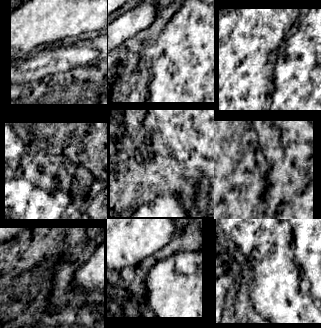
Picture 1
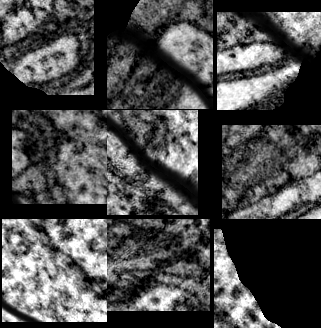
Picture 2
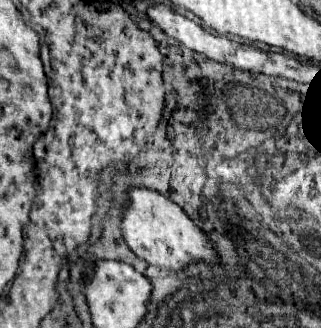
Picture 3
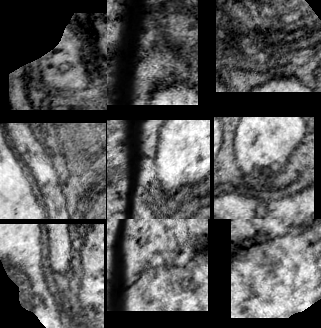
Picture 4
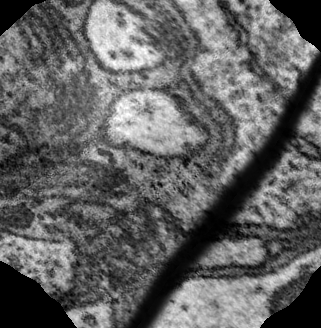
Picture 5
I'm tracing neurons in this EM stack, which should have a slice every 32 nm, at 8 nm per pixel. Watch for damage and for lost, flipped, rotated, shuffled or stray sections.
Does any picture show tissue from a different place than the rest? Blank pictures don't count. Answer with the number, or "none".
none

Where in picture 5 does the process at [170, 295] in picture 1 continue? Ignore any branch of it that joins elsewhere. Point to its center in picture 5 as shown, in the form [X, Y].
[115, 34]

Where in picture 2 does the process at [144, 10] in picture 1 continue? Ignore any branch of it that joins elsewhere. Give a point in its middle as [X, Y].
[250, 56]

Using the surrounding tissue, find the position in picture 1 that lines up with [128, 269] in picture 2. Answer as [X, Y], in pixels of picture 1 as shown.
[32, 251]

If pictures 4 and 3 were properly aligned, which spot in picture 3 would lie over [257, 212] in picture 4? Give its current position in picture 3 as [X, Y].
[55, 242]

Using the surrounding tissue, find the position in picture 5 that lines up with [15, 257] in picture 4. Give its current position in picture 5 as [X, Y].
[258, 304]

